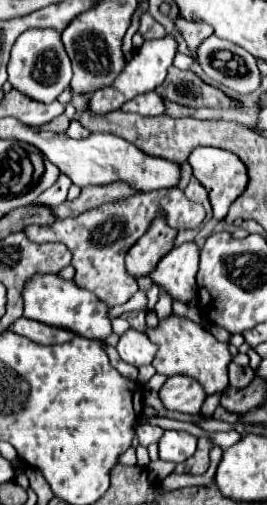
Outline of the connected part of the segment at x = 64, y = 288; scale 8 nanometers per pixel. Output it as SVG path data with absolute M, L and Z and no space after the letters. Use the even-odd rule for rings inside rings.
M40 273L26 281L22 297L26 319L40 321L50 327L60 327L86 339L106 339L112 333L108 306L93 293L78 287L72 279L62 279L60 275L52 273Z

